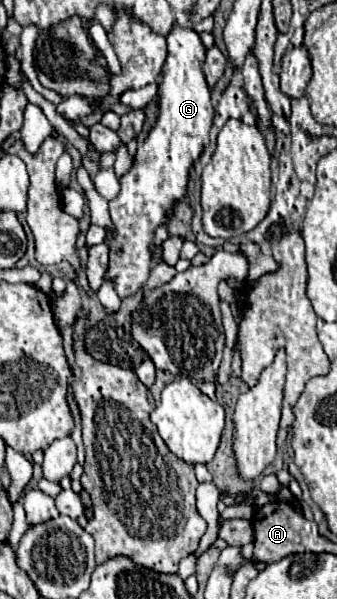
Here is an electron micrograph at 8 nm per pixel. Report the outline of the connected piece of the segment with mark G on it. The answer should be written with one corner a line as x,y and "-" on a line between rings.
174,25
170,35
166,37
168,41
168,59
162,67
162,83
158,87
158,97
160,97
160,115
156,125
152,127
150,135
142,145
138,145
138,151
134,155
134,163
126,175
120,177
120,195
110,201
110,217
114,229
106,229
106,245
110,247
110,263
108,271
104,275
104,281
112,281
116,293
120,299
130,297
144,289
148,275
150,275
150,265
152,265
152,241
154,241
154,229
160,225
168,225
170,221
170,211
174,205
186,197
186,187
188,187
188,173
190,167
200,159
202,151
208,147
208,133
212,127
214,119
214,107
210,103
210,91
206,85
206,79
202,75
202,63
206,57
206,49
200,41
200,35
188,27

